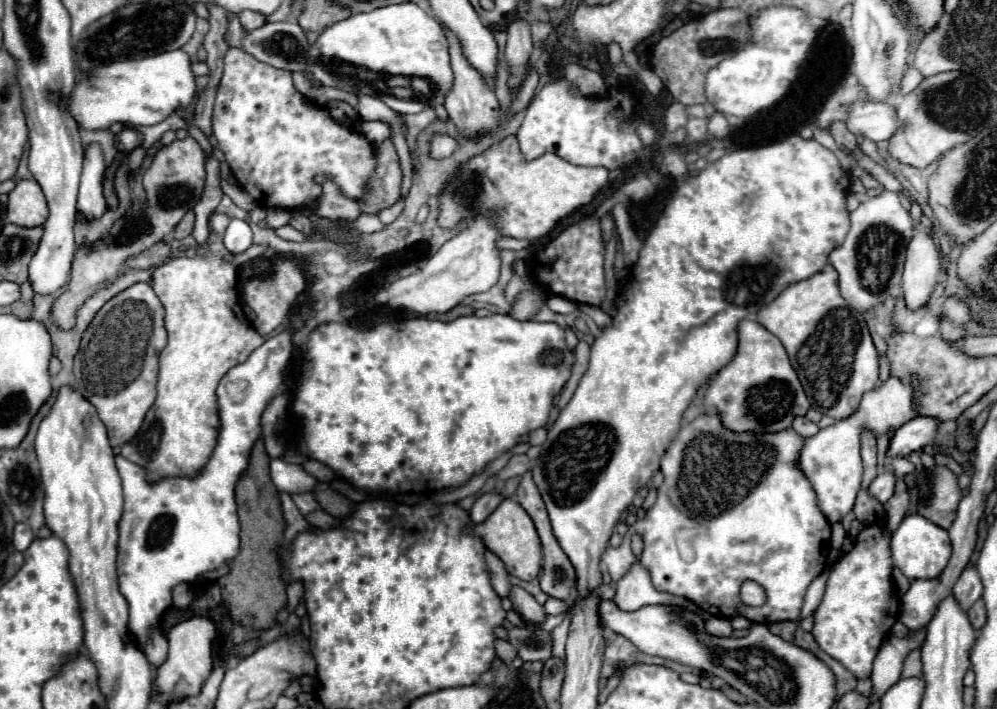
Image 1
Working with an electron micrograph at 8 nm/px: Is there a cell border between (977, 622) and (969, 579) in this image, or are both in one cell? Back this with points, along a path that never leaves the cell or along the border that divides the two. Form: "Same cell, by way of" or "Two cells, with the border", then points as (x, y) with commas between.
Two cells, with the border (967, 611), (969, 611), (969, 608), (971, 608), (971, 606), (973, 606), (973, 604), (977, 600), (979, 600), (979, 598), (982, 598)

